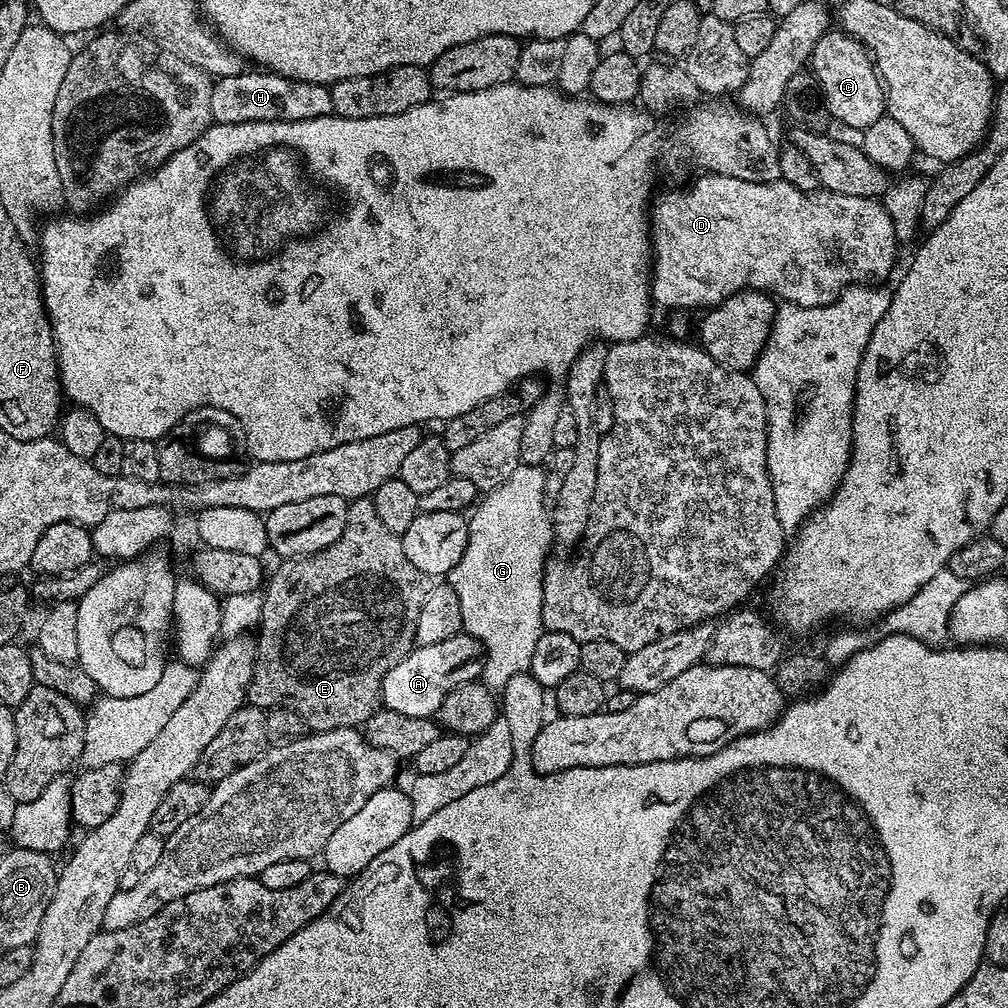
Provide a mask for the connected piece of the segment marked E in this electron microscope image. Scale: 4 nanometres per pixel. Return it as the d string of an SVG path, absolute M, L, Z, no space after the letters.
M371 498L349 503L346 530L342 530L338 542L313 556L281 559L279 563L262 592L260 636L255 637L256 665L247 703L265 710L290 710L304 720L305 729L314 732L360 728L381 707L380 687L386 674L390 674L416 644L418 614L433 581L406 558L403 539L386 530Z

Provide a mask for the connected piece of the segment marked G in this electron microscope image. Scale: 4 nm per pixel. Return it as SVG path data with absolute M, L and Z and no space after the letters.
M521 462L506 482L483 493L482 499L467 517L466 550L462 550L462 558L458 558L446 577L446 583L452 587L454 594L458 594L458 602L462 605L463 631L484 646L482 680L493 690L501 690L514 675L531 669L534 646L538 646L540 633L545 631L542 622L544 565L550 559L548 551L554 548L554 537L550 504L547 499L544 501L544 471L539 464Z

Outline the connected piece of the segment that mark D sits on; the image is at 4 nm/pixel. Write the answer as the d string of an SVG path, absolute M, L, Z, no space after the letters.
M717 172L711 174L700 174L700 177L693 182L689 188L680 188L677 192L668 192L665 196L657 195L654 203L650 208L650 235L652 238L652 299L657 305L660 304L664 308L676 308L672 310L684 310L680 308L700 308L699 310L714 308L726 298L730 298L736 292L746 292L749 290L767 290L769 293L775 294L781 301L789 304L797 304L798 306L826 306L830 302L834 302L847 288L853 284L870 284L875 285L877 282L884 282L884 279L892 272L892 267L896 264L896 247L898 241L896 239L896 231L894 230L894 222L890 218L890 214L885 210L883 203L879 199L858 198L850 194L838 194L837 192L829 192L827 190L817 190L814 192L803 192L798 190L798 186L792 186L790 182L785 180L771 180L770 182L746 182L742 178L730 178L723 176Z

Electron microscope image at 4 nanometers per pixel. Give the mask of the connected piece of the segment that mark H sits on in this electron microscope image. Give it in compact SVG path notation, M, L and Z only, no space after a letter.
M245 70L237 76L221 76L210 94L212 118L218 124L242 122L298 122L333 115L332 90L318 82L302 82L267 70Z

